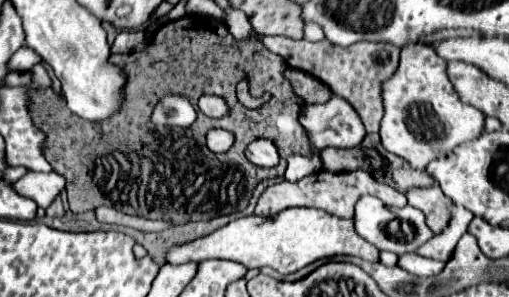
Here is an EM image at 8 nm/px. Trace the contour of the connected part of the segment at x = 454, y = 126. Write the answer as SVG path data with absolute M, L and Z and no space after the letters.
M424 44L402 48L396 74L382 84L382 104L384 116L378 132L382 146L416 170L424 170L434 158L462 142L478 138L484 130L484 114L458 98L446 76L446 60Z

